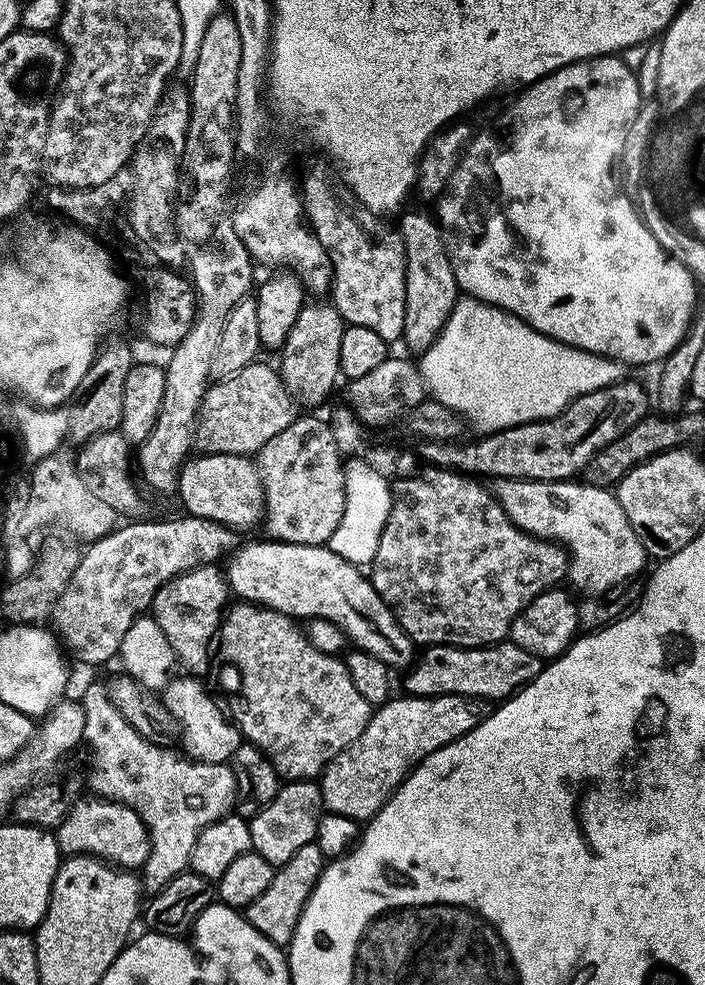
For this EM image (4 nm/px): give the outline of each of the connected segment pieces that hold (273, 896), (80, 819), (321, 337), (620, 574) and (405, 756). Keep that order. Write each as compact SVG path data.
M313 842L301 848L288 863L277 869L274 881L271 882L266 893L262 894L261 898L258 898L257 902L250 905L248 909L245 909L246 919L267 940L281 948L286 948L292 943L293 934L304 912L304 905L308 903L323 869L324 857L317 844Z
M85 798L80 800L78 806L74 806L72 817L59 828L58 839L61 853L65 857L77 854L95 856L97 860L103 860L105 864L110 864L125 870L143 869L152 849L152 839L148 833L148 827L144 825L140 815L132 810L130 806L103 798Z
M331 302L305 303L298 314L298 322L294 322L294 330L290 330L290 338L286 338L279 353L278 371L284 385L301 405L326 403L335 394L336 387L342 384L342 334L345 327Z
M502 480L495 481L496 488L494 487L494 495L496 501L506 510L508 517L514 522L514 526L518 526L523 532L529 532L531 536L535 536L538 540L550 540L563 546L568 554L570 561L570 584L577 593L582 593L585 597L599 597L604 598L612 592L615 588L620 588L623 584L625 586L631 585L631 580L636 580L644 571L647 570L648 564L650 565L650 557L648 551L642 546L642 542L638 542L638 538L634 534L634 526L630 526L629 520L626 519L626 510L622 510L620 500L617 498L615 491L599 488L587 482L573 482L570 480L557 480L555 484L550 482L542 482L541 480Z
M405 695L404 700L399 700L399 698L393 698L388 701L387 704L377 707L375 709L373 718L370 723L366 726L366 730L362 734L362 738L358 738L358 742L352 748L348 748L346 751L340 755L339 758L332 761L331 764L327 765L323 769L324 780L322 779L322 789L323 789L323 798L324 798L324 807L329 813L334 815L342 815L350 817L350 819L357 822L368 822L371 821L372 817L377 816L384 807L389 804L392 800L392 797L396 795L397 790L408 781L408 777L416 771L420 765L430 759L434 754L438 754L440 750L446 746L450 746L454 742L458 742L466 734L470 734L475 730L481 722L484 721L486 715L486 704L483 700L475 700L473 696L409 696Z

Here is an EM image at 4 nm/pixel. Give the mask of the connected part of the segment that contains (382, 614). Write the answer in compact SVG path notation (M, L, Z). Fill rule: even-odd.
M265 541L238 546L229 555L226 579L233 595L240 594L241 601L272 611L295 612L315 608L319 619L334 622L359 651L377 656L389 669L406 670L415 663L418 650L413 639L397 621L392 608L374 590L371 579L365 573L363 575L357 565L346 562L327 546Z

